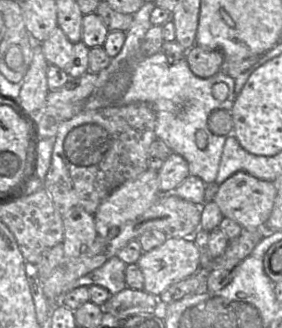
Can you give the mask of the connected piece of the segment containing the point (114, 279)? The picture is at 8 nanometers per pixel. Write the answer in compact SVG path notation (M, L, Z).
M117 256L109 258L101 267L80 277L65 287L65 292L77 287L100 286L115 295L127 287L125 270L127 265Z

